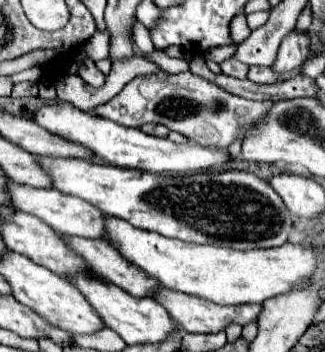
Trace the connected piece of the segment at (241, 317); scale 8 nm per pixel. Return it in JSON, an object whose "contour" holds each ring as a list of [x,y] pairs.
{"contour":[[[167,288],[157,290],[153,298],[159,304],[163,304],[163,308],[167,308],[171,320],[175,320],[175,324],[181,330],[187,330],[187,332],[219,332],[219,330],[227,328],[227,324],[231,324],[231,322],[239,322],[239,324],[245,326],[247,322],[257,320],[259,318],[259,312],[261,312],[261,304],[219,306],[219,304],[209,302],[209,300],[203,300],[203,298],[197,298],[197,296],[187,296],[183,292],[175,292],[175,290],[167,290]]]}

